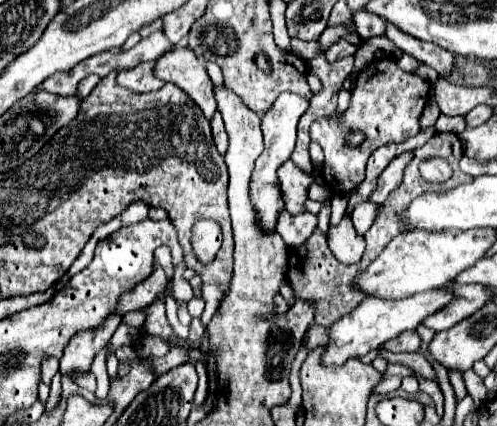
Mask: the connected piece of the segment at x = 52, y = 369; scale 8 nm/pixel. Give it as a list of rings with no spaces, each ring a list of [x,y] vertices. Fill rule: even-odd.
[[[46,359],[42,365],[42,381],[50,385],[52,377],[58,373],[58,359]]]

